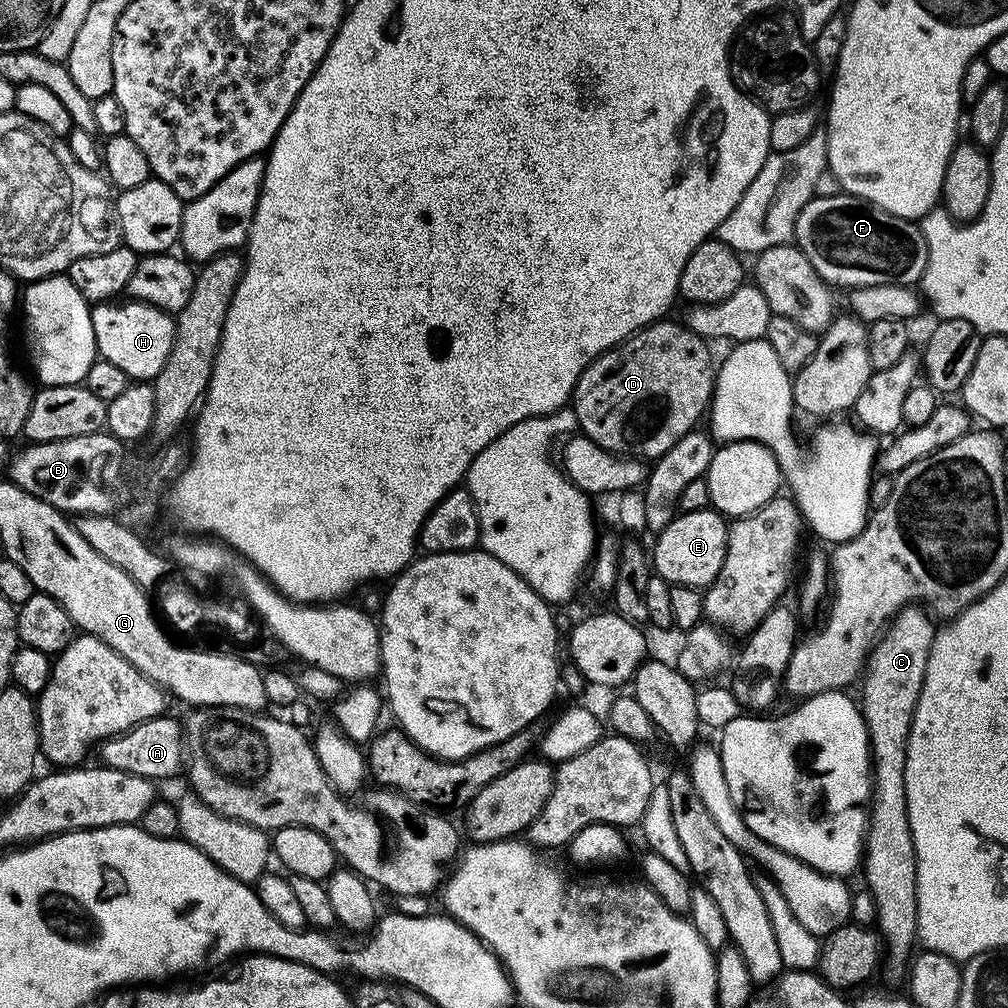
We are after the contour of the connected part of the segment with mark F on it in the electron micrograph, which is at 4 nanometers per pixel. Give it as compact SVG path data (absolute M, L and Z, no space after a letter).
M817 194L798 214L794 243L829 286L851 290L879 284L919 285L926 270L926 238L919 223L882 210L860 196Z

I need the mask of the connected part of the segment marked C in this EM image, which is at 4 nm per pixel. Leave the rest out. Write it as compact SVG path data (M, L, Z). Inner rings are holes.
M919 605L904 607L868 655L859 685L858 707L868 731L872 761L872 798L868 809L868 831L864 834L862 873L868 883L866 890L876 903L875 927L886 949L882 976L884 972L888 980L900 980L903 976L905 979L913 955L912 943L915 945L918 940L918 870L906 802L906 746L926 678L928 651L932 648L934 627L930 619L931 615Z

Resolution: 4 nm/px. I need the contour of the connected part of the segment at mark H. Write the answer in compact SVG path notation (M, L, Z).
M129 299L128 304L120 303L102 303L92 308L92 325L99 359L114 362L114 366L118 366L118 370L122 370L133 381L151 381L158 370L162 370L170 354L176 329L173 317L153 304L142 304L138 300Z

